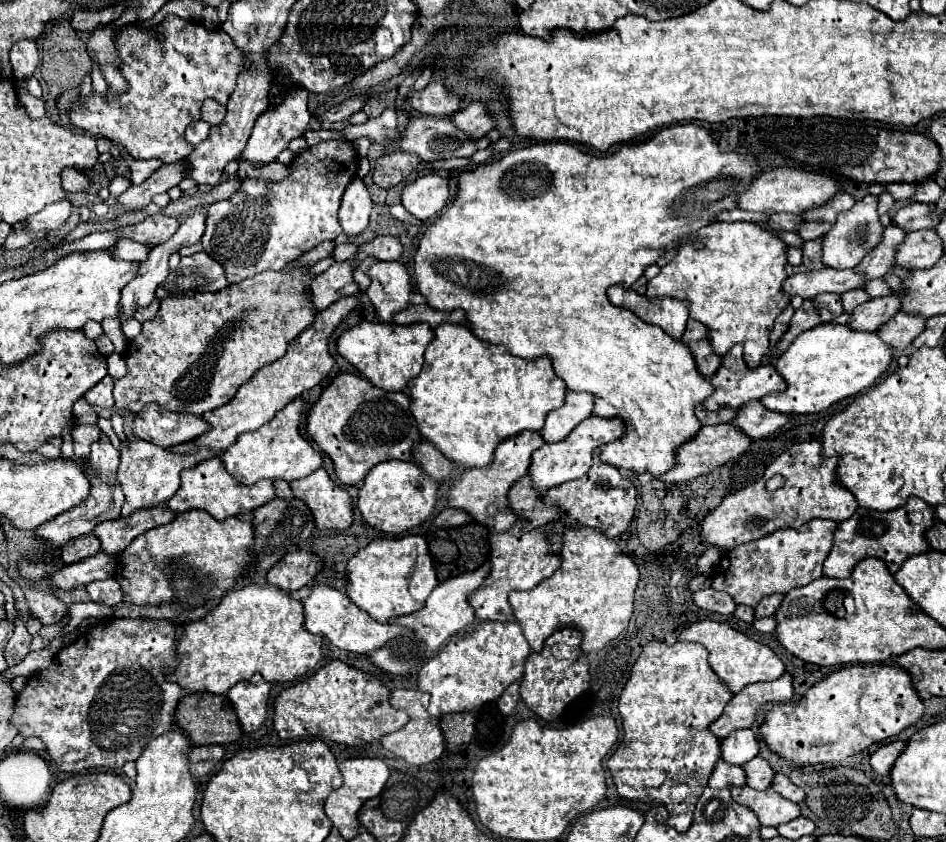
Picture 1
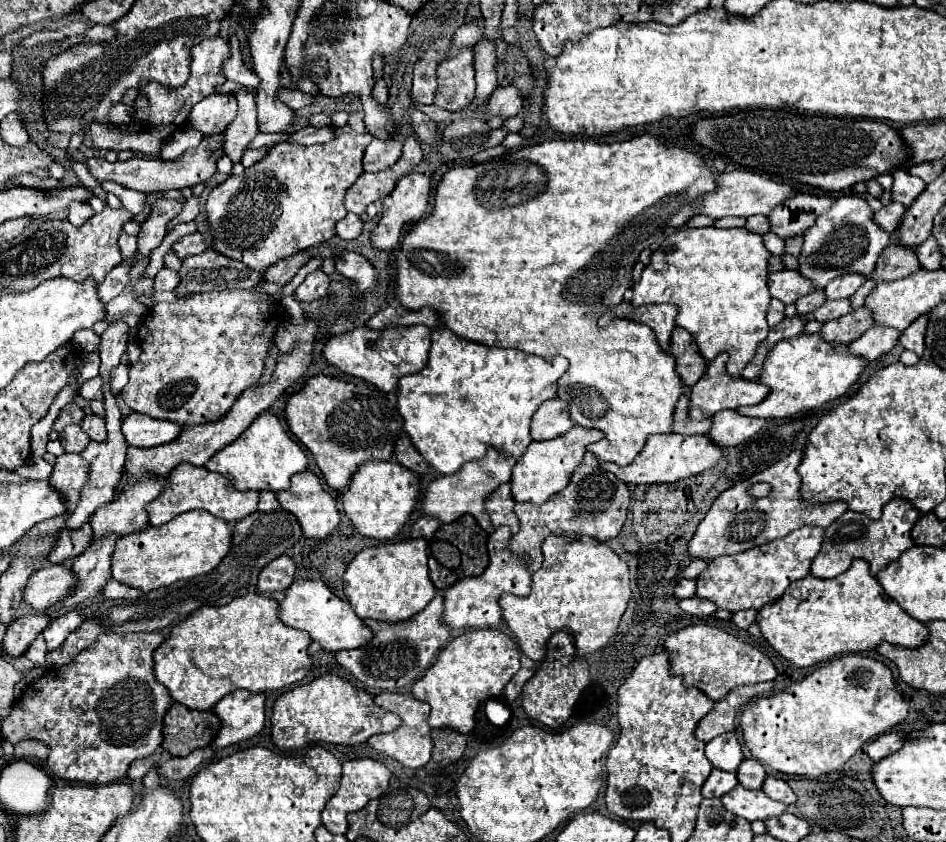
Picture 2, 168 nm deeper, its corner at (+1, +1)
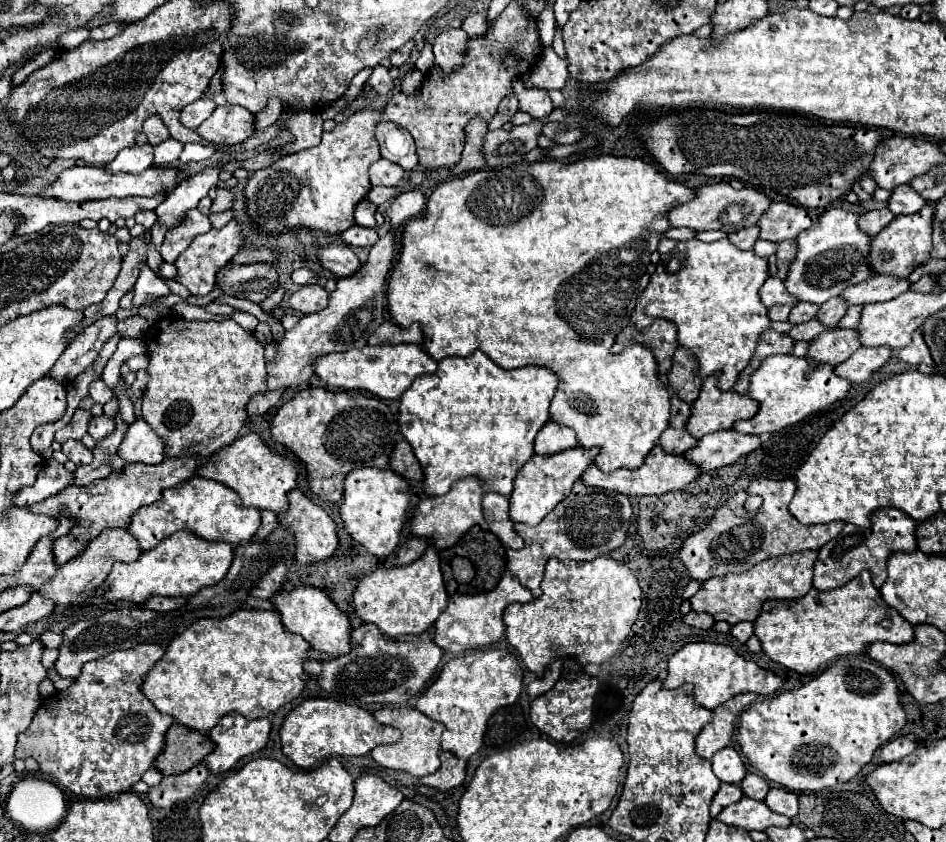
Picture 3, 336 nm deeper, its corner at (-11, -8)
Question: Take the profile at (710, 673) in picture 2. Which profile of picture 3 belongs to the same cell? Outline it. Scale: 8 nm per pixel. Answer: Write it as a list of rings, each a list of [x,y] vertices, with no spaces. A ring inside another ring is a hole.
[[[688,643],[678,653],[674,653],[668,661],[668,675],[662,681],[664,689],[678,689],[684,683],[694,685],[694,699],[696,705],[704,705],[704,709],[716,709],[724,701],[734,695],[752,691],[758,695],[772,695],[782,687],[782,679],[772,671],[760,669],[752,661],[744,661],[732,647],[720,643]]]

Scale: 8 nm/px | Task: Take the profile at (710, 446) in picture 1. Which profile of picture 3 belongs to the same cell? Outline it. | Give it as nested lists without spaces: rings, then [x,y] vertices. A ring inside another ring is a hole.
[[[654,447],[644,463],[638,467],[638,469],[616,469],[612,473],[602,473],[594,463],[584,471],[584,475],[580,477],[580,481],[584,485],[590,485],[590,487],[598,487],[598,489],[608,489],[608,491],[614,491],[614,493],[622,493],[622,495],[628,495],[628,497],[642,497],[642,495],[662,495],[662,493],[668,493],[668,491],[678,491],[682,487],[686,487],[690,481],[694,481],[696,477],[700,475],[698,467],[694,463],[690,463],[688,459],[684,459],[682,455],[668,455],[662,451],[662,447]]]

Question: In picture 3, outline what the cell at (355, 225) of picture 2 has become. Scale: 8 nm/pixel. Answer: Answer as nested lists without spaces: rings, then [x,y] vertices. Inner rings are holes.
[[[352,225],[344,233],[340,233],[340,239],[344,243],[352,245],[352,247],[370,247],[370,245],[374,245],[378,241],[378,233],[376,233],[376,229]]]

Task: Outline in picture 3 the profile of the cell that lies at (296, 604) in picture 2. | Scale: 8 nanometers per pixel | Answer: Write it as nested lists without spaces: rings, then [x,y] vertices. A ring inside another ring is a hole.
[[[298,585],[298,587],[292,587],[290,591],[284,591],[284,589],[278,591],[274,597],[270,597],[270,601],[274,603],[274,609],[280,613],[284,629],[288,633],[302,635],[314,651],[320,651],[332,657],[350,653],[348,617],[330,601],[330,597],[324,591],[308,585]]]

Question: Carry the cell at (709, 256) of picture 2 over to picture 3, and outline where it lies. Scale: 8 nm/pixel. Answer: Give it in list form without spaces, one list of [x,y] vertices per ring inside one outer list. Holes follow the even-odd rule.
[[[698,239],[678,243],[656,263],[648,287],[634,309],[634,325],[648,327],[654,319],[676,323],[678,343],[690,349],[698,361],[698,375],[704,379],[720,371],[718,389],[730,391],[738,373],[748,365],[758,337],[770,329],[768,309],[758,297],[758,289],[768,279],[768,261],[742,251],[728,239],[702,243]]]

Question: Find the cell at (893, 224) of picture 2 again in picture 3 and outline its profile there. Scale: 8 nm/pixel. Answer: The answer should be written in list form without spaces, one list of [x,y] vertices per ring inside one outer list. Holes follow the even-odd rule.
[[[884,207],[884,209],[874,209],[868,213],[862,213],[858,219],[858,225],[866,235],[876,237],[892,219],[894,219],[894,213],[890,213],[890,209]]]

